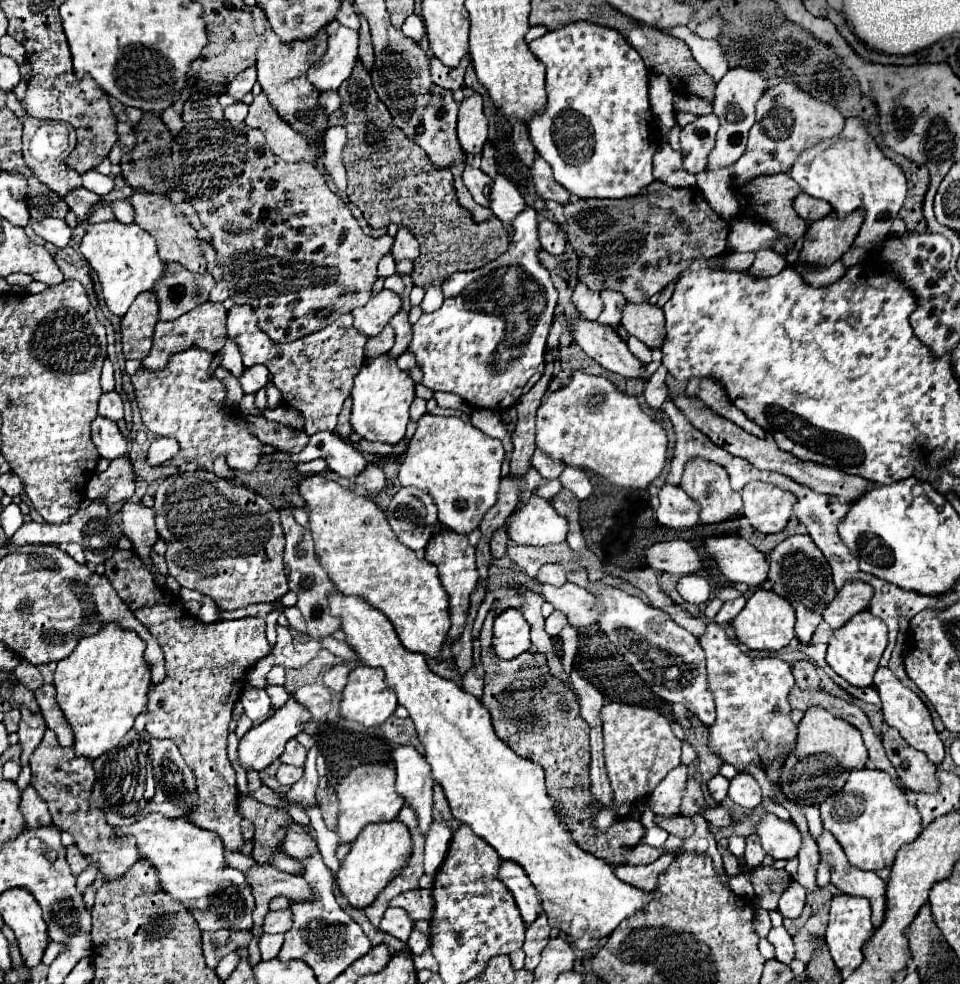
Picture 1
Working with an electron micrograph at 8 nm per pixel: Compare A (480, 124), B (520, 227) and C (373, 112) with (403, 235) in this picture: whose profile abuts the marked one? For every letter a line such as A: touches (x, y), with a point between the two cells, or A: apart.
A: apart
B: apart
C: touches (415, 238)

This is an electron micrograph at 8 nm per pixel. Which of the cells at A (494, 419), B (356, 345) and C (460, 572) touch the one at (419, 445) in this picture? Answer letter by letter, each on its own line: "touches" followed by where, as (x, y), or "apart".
A: touches (492, 438)
B: apart
C: touches (454, 531)

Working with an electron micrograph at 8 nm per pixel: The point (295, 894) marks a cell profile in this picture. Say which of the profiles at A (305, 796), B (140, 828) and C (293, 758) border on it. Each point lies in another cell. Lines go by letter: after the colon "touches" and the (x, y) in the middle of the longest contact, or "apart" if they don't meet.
A: apart
B: touches (252, 897)
C: apart

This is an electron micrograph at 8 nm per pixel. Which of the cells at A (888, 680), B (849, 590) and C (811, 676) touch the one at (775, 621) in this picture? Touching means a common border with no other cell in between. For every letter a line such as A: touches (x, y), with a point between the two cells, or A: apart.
A: apart
B: apart
C: apart

